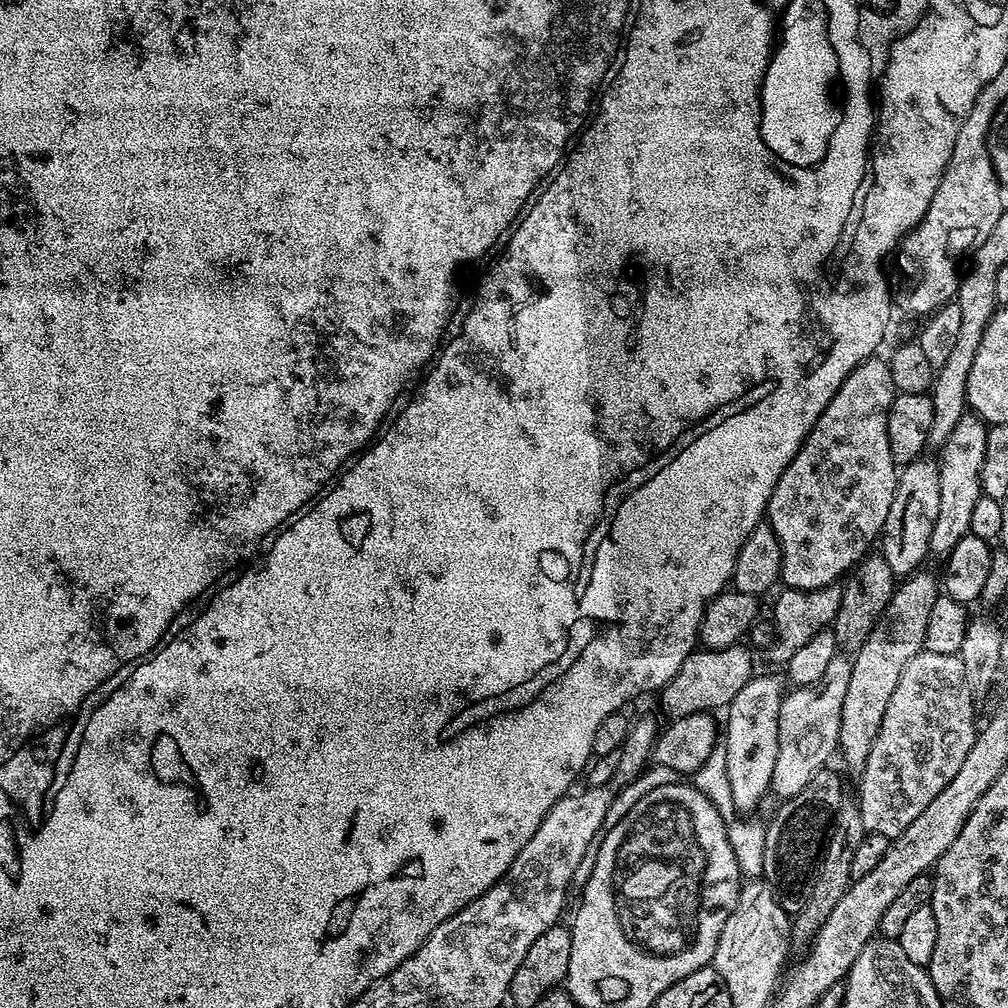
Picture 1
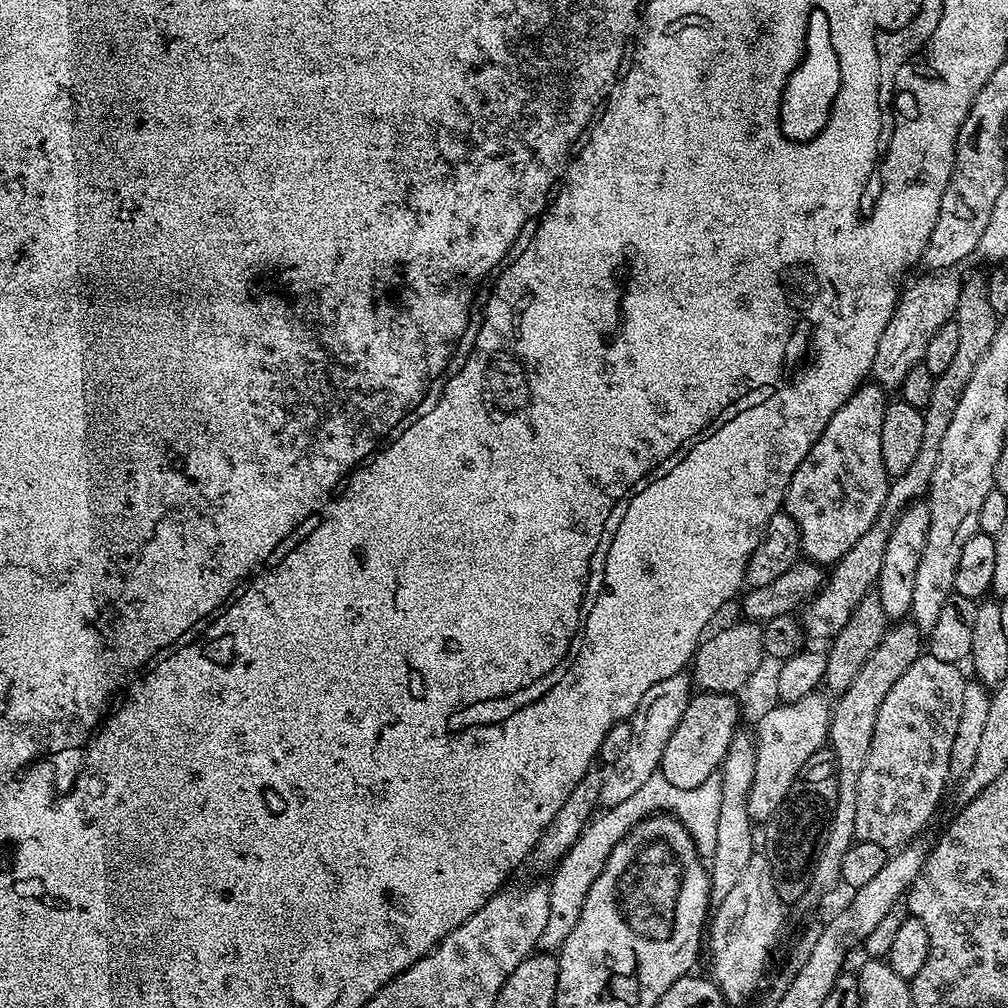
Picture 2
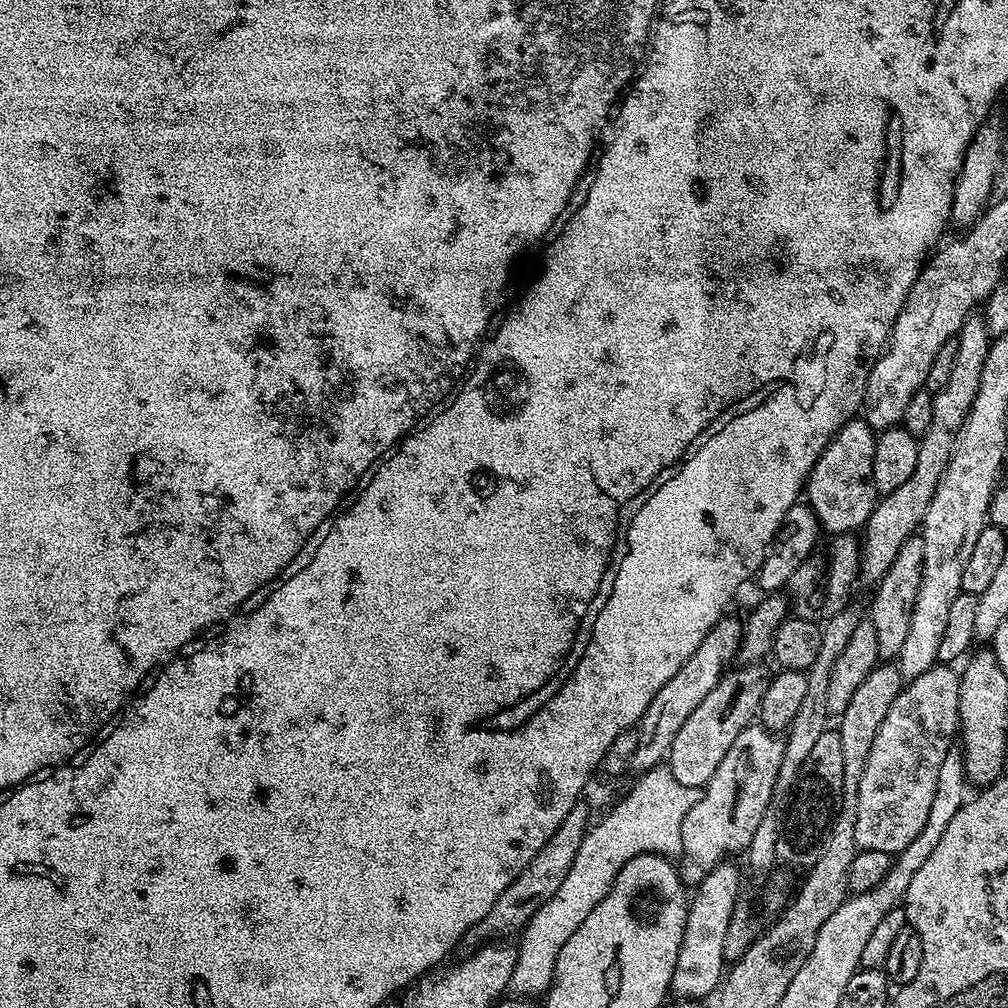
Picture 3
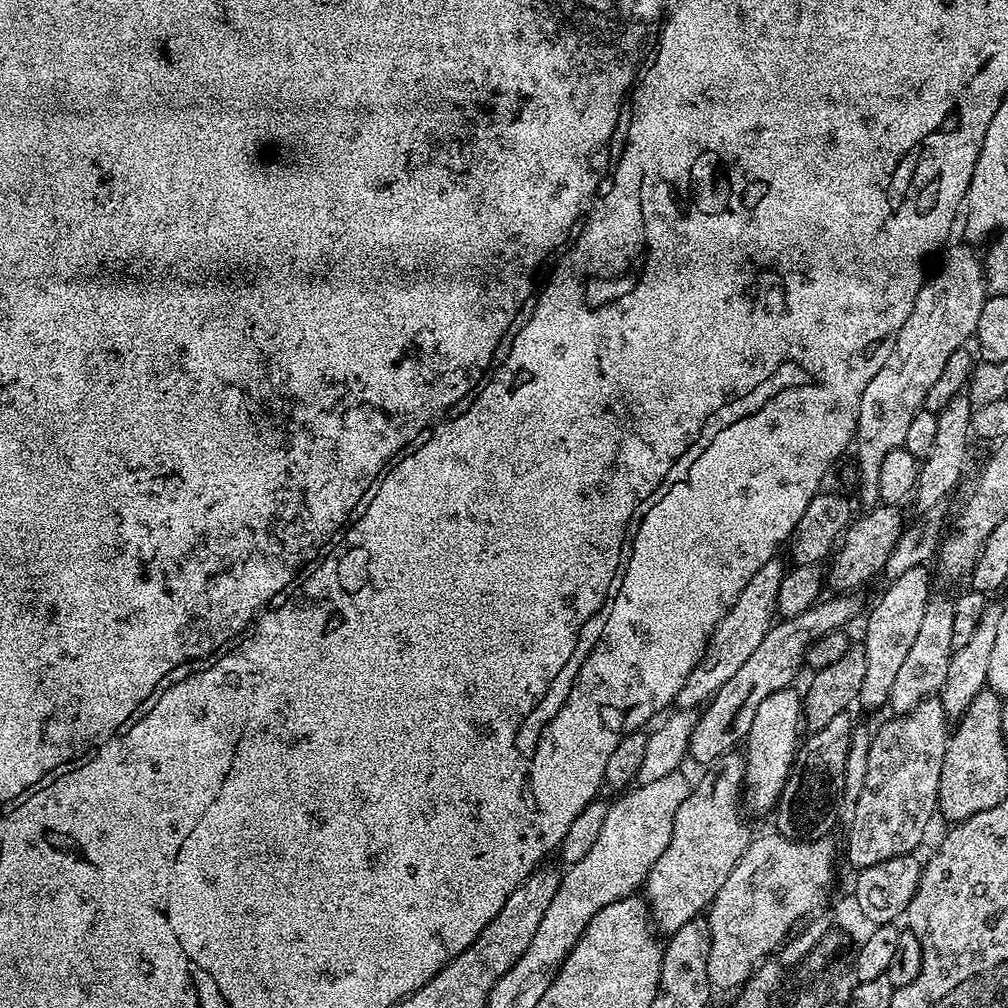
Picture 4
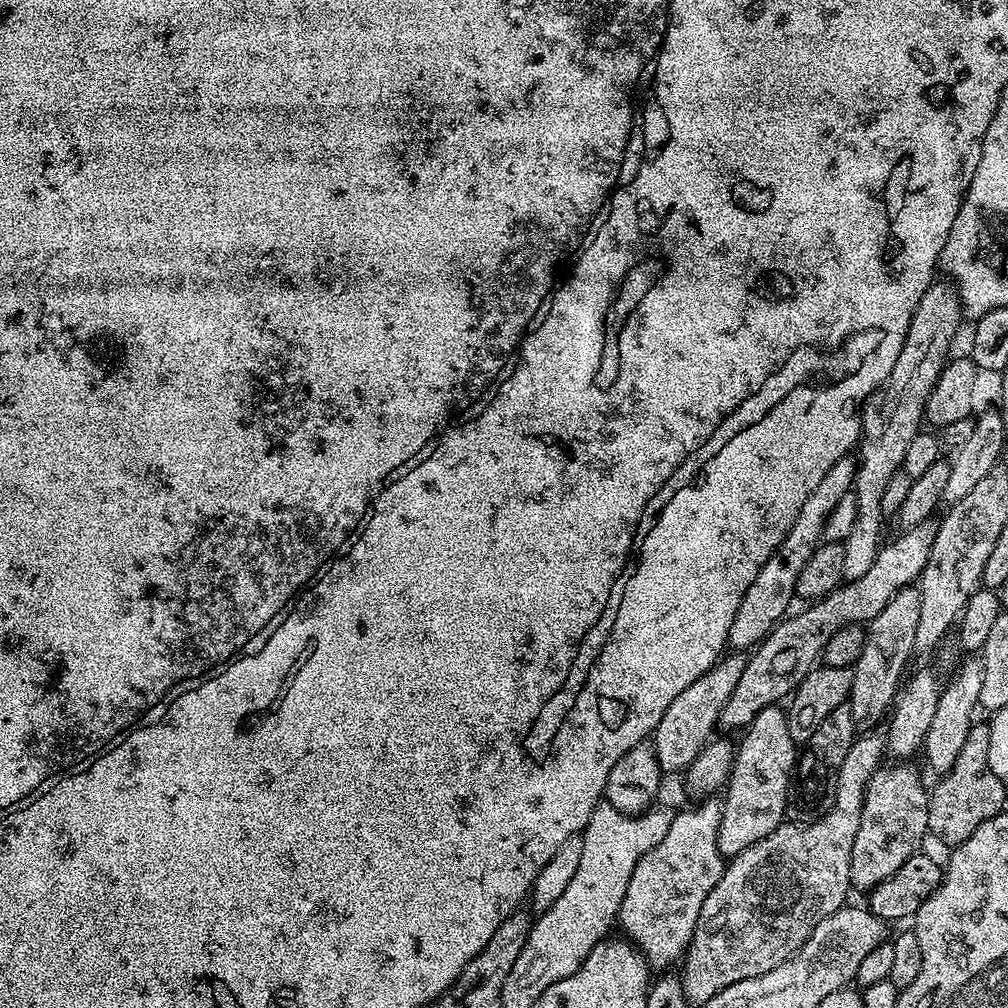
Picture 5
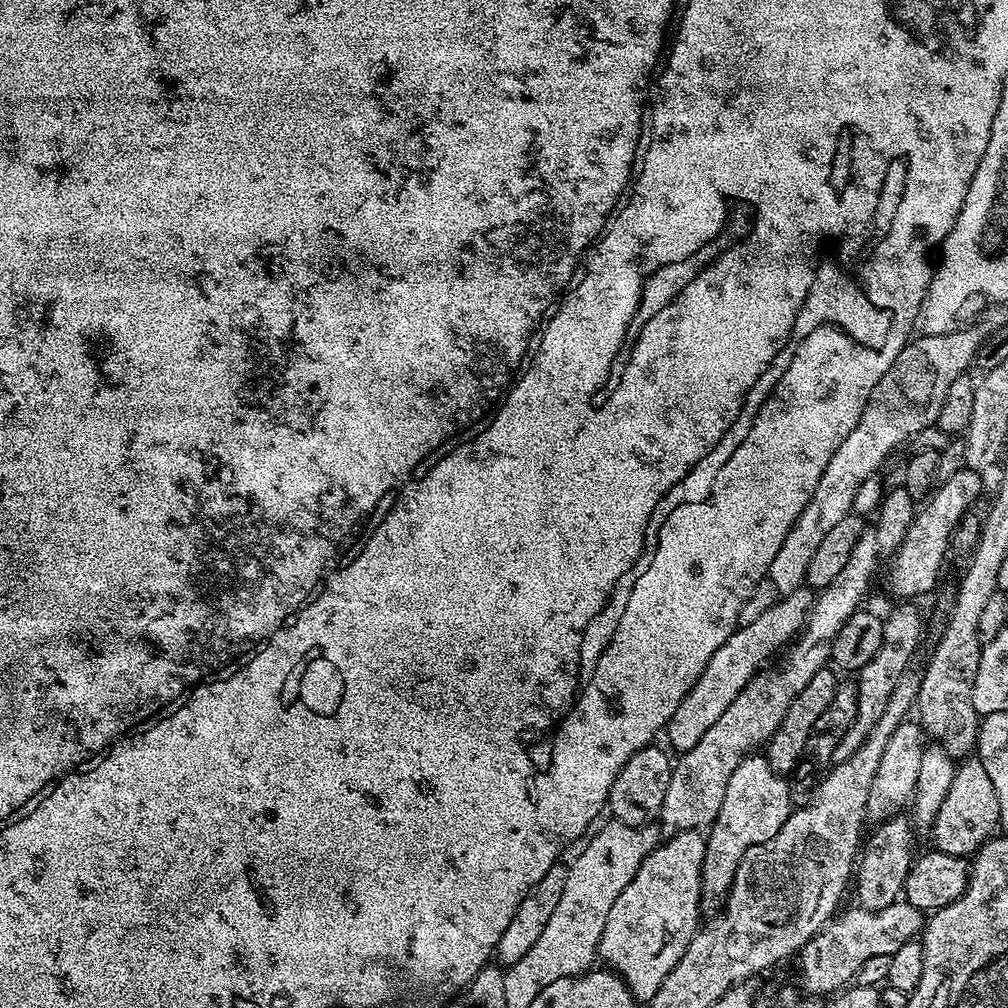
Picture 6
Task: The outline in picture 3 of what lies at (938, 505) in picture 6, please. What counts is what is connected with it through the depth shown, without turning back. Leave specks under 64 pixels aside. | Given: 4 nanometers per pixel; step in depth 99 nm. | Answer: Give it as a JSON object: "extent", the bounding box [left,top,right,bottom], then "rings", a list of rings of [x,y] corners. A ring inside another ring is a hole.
{"extent":[666,662,769,789],"rings":[[[748,662],[740,666],[744,668],[733,667],[725,671],[718,686],[714,686],[714,690],[710,690],[710,694],[706,694],[694,709],[694,714],[682,722],[682,730],[674,734],[666,761],[666,767],[678,782],[682,782],[682,786],[703,789],[710,782],[714,770],[718,770],[718,762],[726,758],[726,750],[730,750],[734,738],[738,738],[738,734],[757,719],[769,681],[769,677],[764,676],[764,666],[760,662]]]}

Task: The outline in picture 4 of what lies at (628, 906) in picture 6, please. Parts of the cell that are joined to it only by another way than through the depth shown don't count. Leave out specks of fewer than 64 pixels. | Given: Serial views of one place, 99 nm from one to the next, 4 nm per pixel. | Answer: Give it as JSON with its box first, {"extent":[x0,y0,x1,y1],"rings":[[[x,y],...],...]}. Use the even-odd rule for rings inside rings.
{"extent":[642,750,750,933],"rings":[[[730,750],[719,760],[707,765],[701,772],[704,773],[701,774],[700,781],[691,785],[686,802],[682,802],[682,806],[678,806],[678,814],[674,814],[674,834],[670,834],[670,846],[662,850],[662,858],[654,862],[650,874],[642,885],[650,920],[657,933],[677,932],[682,930],[682,926],[686,926],[686,922],[697,919],[712,903],[718,890],[722,890],[726,878],[730,878],[730,870],[734,870],[738,858],[742,858],[750,843],[748,828],[740,817],[744,782],[743,755],[739,751]]]}

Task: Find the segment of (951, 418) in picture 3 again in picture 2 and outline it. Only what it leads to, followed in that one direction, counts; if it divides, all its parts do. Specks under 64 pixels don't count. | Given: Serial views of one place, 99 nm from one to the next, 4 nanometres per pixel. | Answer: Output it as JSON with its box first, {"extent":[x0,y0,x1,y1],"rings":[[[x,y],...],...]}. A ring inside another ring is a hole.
{"extent":[802,279,1000,641],"rings":[[[965,279],[960,285],[960,297],[954,317],[958,326],[959,338],[955,357],[950,362],[949,368],[936,377],[934,394],[930,394],[930,402],[924,407],[924,425],[922,426],[922,447],[914,457],[914,463],[906,474],[895,477],[891,481],[886,502],[870,530],[846,550],[841,560],[837,560],[834,567],[827,573],[820,591],[803,605],[802,623],[804,631],[809,637],[816,640],[831,641],[832,637],[850,622],[850,614],[854,614],[854,606],[862,602],[864,596],[875,589],[878,578],[882,574],[882,558],[886,558],[886,542],[890,542],[890,530],[896,519],[903,514],[909,504],[919,501],[925,495],[934,478],[934,466],[938,466],[938,450],[942,450],[942,437],[950,427],[950,418],[954,418],[954,409],[958,407],[958,398],[962,398],[962,390],[966,390],[966,382],[970,382],[970,374],[974,374],[974,366],[986,354],[990,341],[993,340],[998,330],[1000,316],[994,310],[994,302],[990,302],[990,290],[987,279]]]}

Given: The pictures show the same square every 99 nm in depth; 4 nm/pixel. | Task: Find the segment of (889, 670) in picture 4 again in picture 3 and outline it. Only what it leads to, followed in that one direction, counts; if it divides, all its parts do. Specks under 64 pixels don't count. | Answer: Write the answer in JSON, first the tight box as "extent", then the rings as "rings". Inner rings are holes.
{"extent":[870,534,923,661],"rings":[[[918,534],[911,536],[902,546],[902,550],[898,550],[898,558],[894,558],[890,570],[875,585],[872,608],[870,604],[870,623],[878,637],[881,661],[895,661],[906,642],[906,633],[910,630],[910,614],[914,614],[914,598],[918,598],[918,586],[922,586],[923,561],[922,538]]]}

